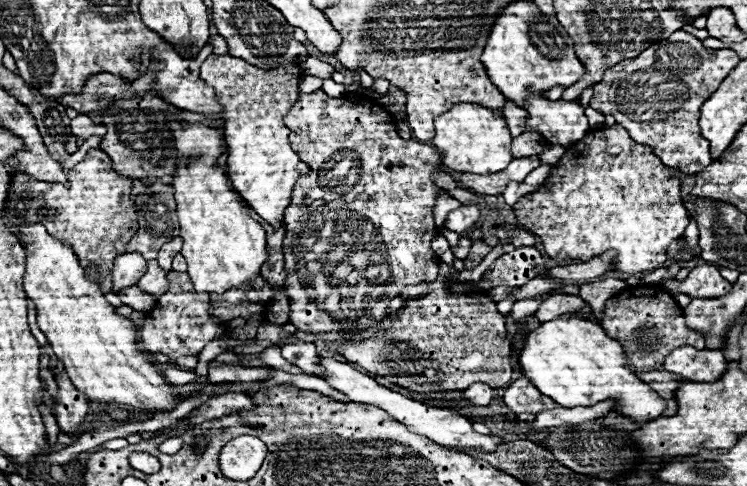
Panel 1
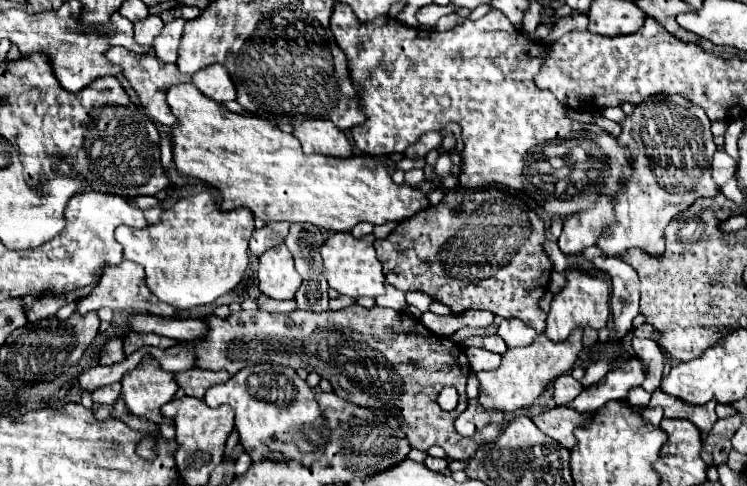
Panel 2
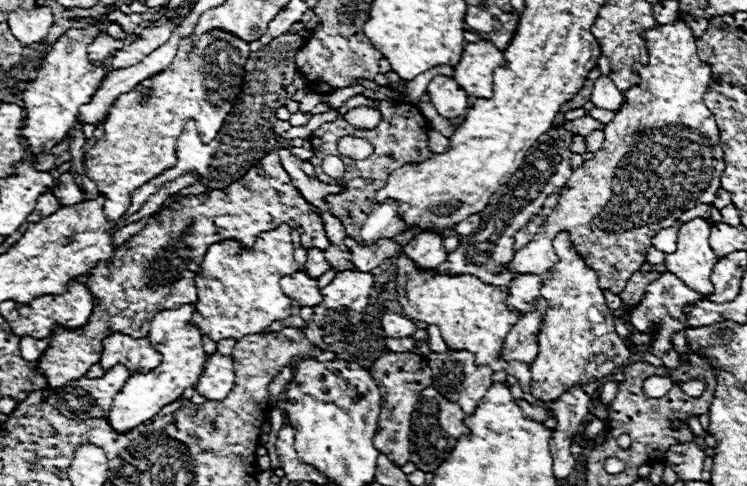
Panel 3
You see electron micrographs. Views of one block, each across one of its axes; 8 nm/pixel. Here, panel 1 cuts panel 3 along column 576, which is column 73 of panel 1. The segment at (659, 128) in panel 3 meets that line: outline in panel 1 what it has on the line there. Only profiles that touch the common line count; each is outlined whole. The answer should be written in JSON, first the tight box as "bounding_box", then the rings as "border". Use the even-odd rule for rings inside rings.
{"bounding_box":[8,148,138,292],"border":[[[92,148],[86,158],[82,162],[78,162],[70,172],[68,172],[68,186],[64,184],[52,184],[52,182],[42,182],[36,180],[24,172],[16,172],[12,176],[8,194],[20,198],[24,202],[24,214],[20,218],[24,218],[24,222],[36,222],[36,224],[44,224],[48,234],[62,240],[64,244],[68,244],[74,254],[78,256],[82,266],[90,266],[94,264],[98,270],[98,284],[102,286],[104,292],[112,290],[112,266],[116,256],[126,252],[126,244],[130,242],[130,238],[136,234],[138,230],[138,222],[136,222],[136,206],[130,200],[130,192],[132,192],[132,180],[124,178],[120,174],[116,174],[116,170],[112,168],[112,160],[108,158],[106,152],[102,152],[100,148]]]}

